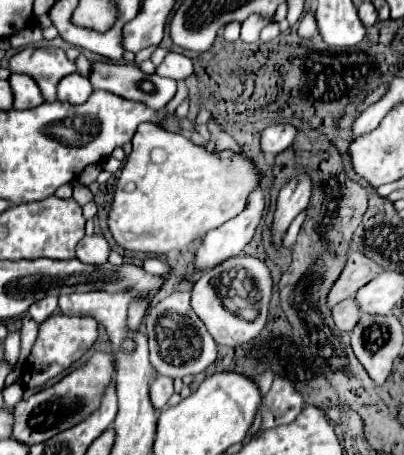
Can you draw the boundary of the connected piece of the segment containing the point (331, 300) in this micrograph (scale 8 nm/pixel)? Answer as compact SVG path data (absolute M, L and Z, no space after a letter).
M352 251L348 255L348 265L344 267L344 273L338 277L336 285L332 287L332 293L328 295L328 305L334 307L336 303L354 295L360 287L364 287L368 281L372 281L380 271L382 271L382 267L376 261L372 261L364 253Z

